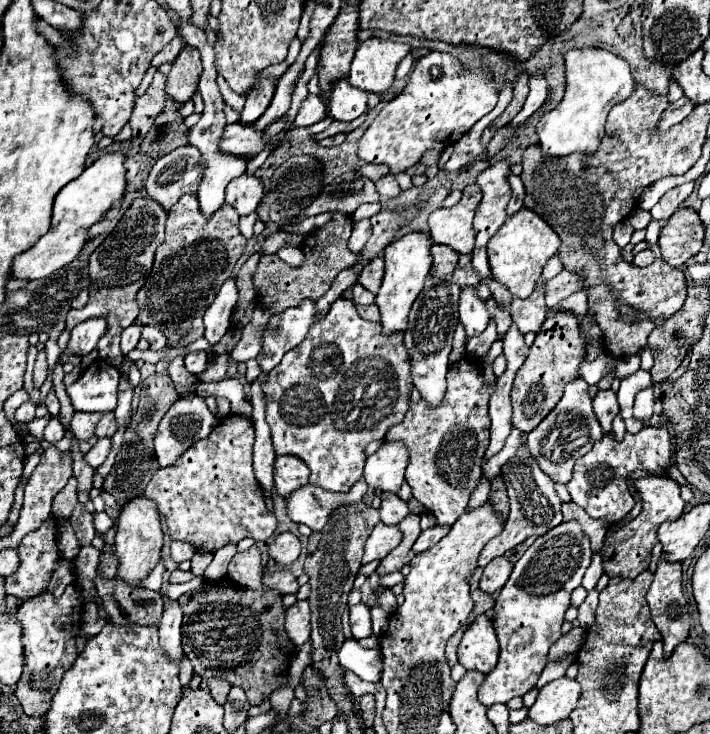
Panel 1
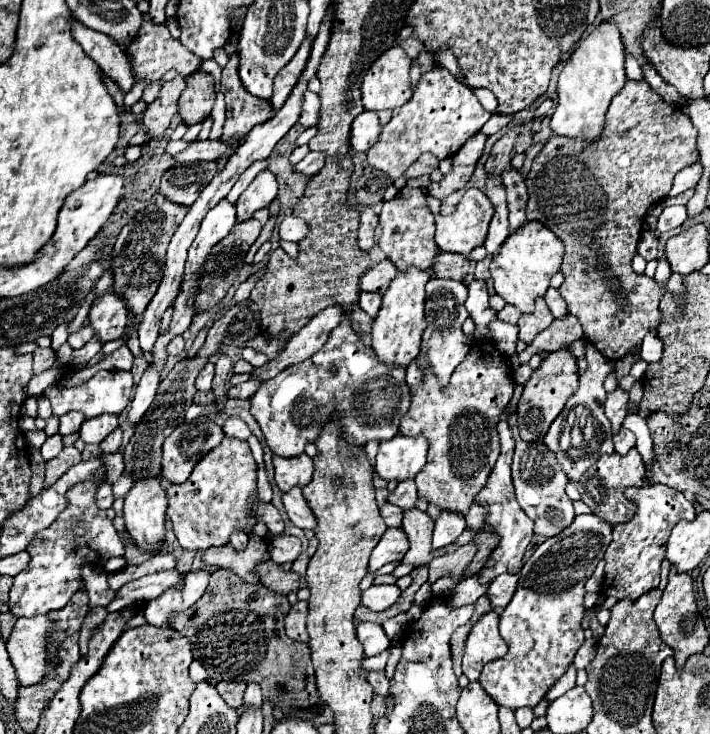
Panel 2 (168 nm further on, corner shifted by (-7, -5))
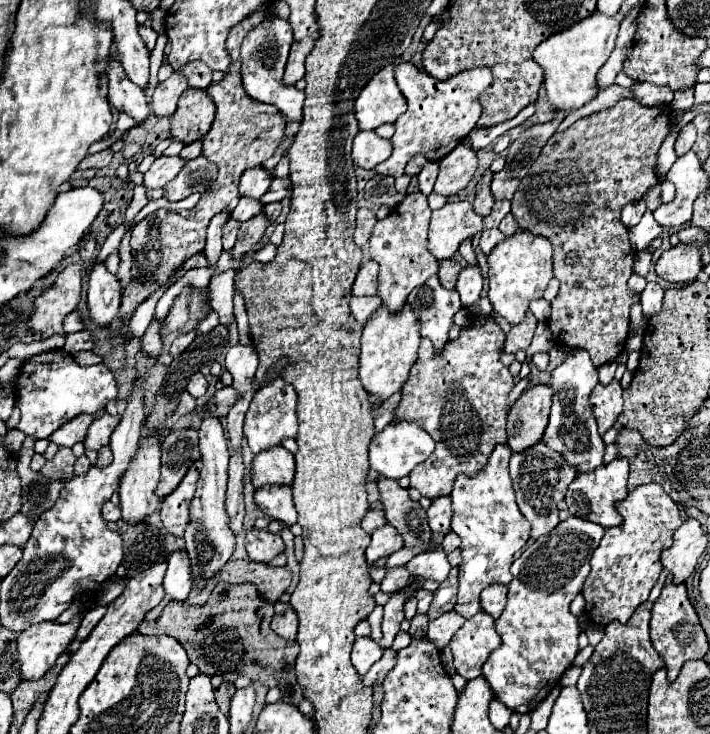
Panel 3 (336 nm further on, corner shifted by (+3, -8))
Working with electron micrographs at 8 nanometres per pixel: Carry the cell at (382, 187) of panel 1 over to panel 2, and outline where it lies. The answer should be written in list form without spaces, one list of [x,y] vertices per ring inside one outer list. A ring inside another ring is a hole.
[[[401,189],[395,199],[385,201],[379,215],[381,235],[379,247],[393,261],[397,271],[407,271],[409,267],[417,267],[423,271],[433,271],[435,257],[441,253],[435,243],[435,219],[427,207],[427,191],[425,189]]]

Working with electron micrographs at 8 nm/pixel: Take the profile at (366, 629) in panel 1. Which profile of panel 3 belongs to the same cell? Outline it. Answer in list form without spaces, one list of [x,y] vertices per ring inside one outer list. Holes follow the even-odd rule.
[[[359,636],[353,642],[353,652],[351,652],[351,662],[357,668],[357,672],[363,676],[371,664],[375,664],[383,654],[383,648],[369,636]]]

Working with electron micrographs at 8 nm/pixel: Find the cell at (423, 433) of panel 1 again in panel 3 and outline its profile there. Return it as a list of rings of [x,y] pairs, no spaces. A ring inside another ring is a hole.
[[[481,316],[475,320],[481,320],[481,322],[471,322],[469,326],[461,328],[459,338],[451,340],[445,346],[445,352],[441,352],[441,356],[437,356],[433,352],[433,348],[429,346],[429,340],[421,340],[417,362],[411,366],[409,378],[405,380],[405,384],[401,388],[403,398],[393,414],[393,422],[415,422],[425,432],[429,432],[429,436],[435,440],[433,454],[419,466],[415,466],[413,472],[409,474],[409,478],[411,478],[409,488],[417,488],[421,492],[421,496],[425,496],[429,500],[449,496],[453,482],[459,474],[465,474],[469,478],[477,476],[477,472],[481,472],[481,468],[485,468],[495,444],[507,442],[507,434],[505,434],[507,394],[513,388],[513,376],[511,376],[509,368],[503,366],[503,362],[499,360],[499,354],[503,350],[503,342],[505,342],[505,334],[493,322],[493,316],[489,316],[489,318]]]

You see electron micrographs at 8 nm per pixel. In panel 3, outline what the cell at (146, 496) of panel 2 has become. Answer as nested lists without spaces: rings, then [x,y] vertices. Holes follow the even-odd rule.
[[[155,434],[143,436],[137,456],[133,456],[129,468],[125,470],[121,484],[119,484],[119,498],[121,498],[121,520],[127,524],[141,524],[147,516],[151,516],[157,508],[161,498],[155,494],[155,486],[159,482],[159,468],[161,468],[161,442],[155,438]]]

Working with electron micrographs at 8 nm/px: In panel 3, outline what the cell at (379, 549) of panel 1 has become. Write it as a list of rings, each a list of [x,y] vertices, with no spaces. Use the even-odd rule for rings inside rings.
[[[385,524],[385,526],[377,528],[377,530],[371,534],[371,544],[367,546],[367,552],[365,552],[367,564],[373,564],[373,562],[379,560],[379,558],[391,556],[391,554],[397,552],[399,548],[403,548],[401,534],[399,534],[391,524]]]

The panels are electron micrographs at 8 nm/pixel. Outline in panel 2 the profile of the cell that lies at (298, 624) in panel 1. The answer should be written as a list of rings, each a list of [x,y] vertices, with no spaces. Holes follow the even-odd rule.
[[[305,601],[295,603],[289,611],[289,615],[285,617],[285,631],[291,639],[303,641],[303,643],[309,641],[309,635],[305,629],[305,617],[307,617],[307,603]]]

